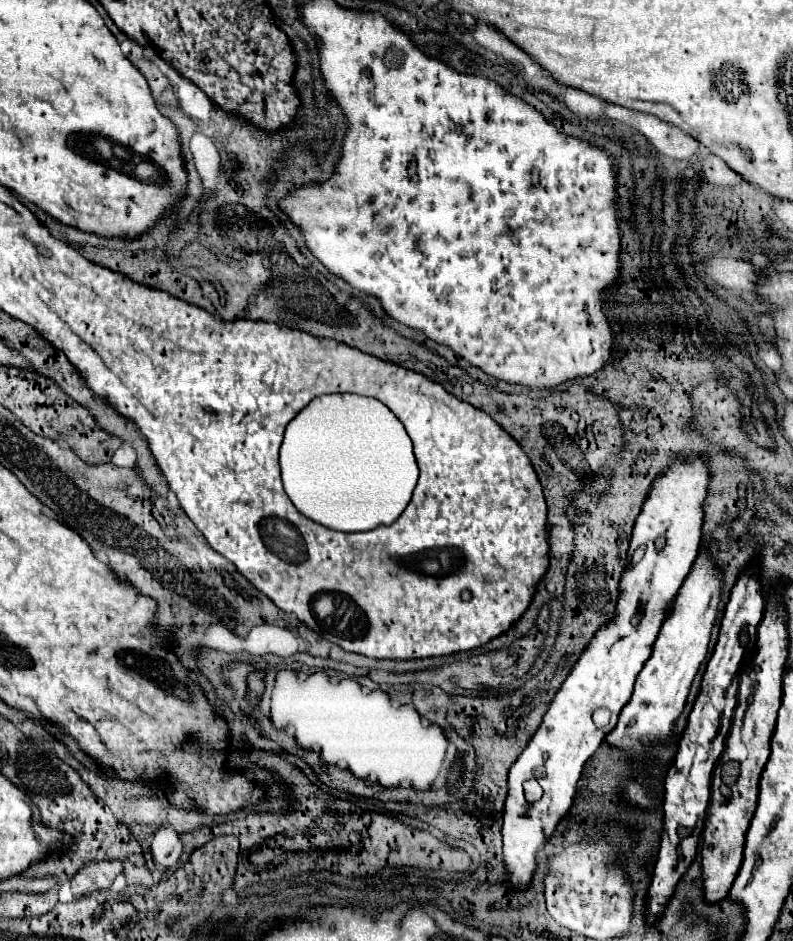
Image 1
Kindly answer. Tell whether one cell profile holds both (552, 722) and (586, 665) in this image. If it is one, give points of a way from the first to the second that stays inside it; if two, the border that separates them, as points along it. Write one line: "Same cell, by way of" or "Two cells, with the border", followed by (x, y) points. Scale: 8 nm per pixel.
Same cell, by way of (558, 716)

